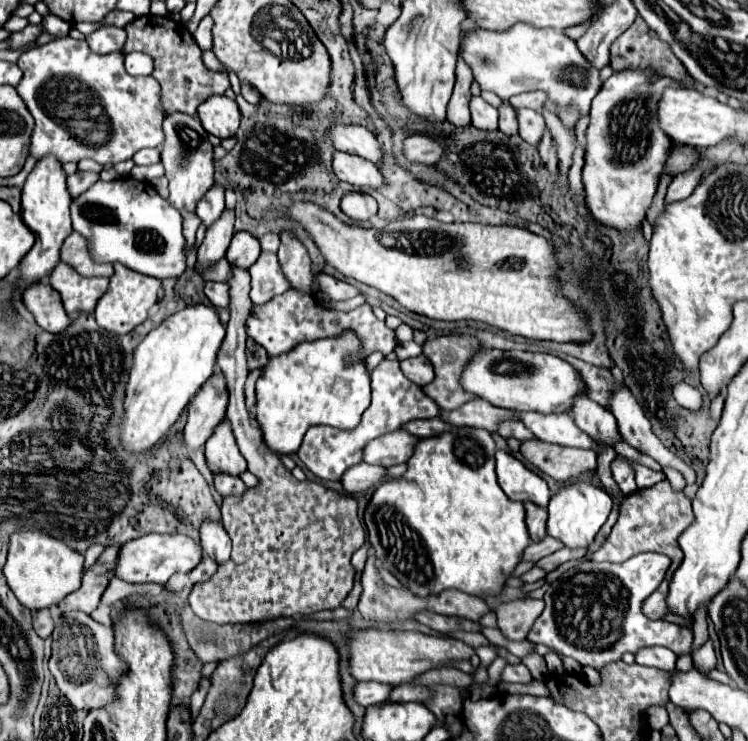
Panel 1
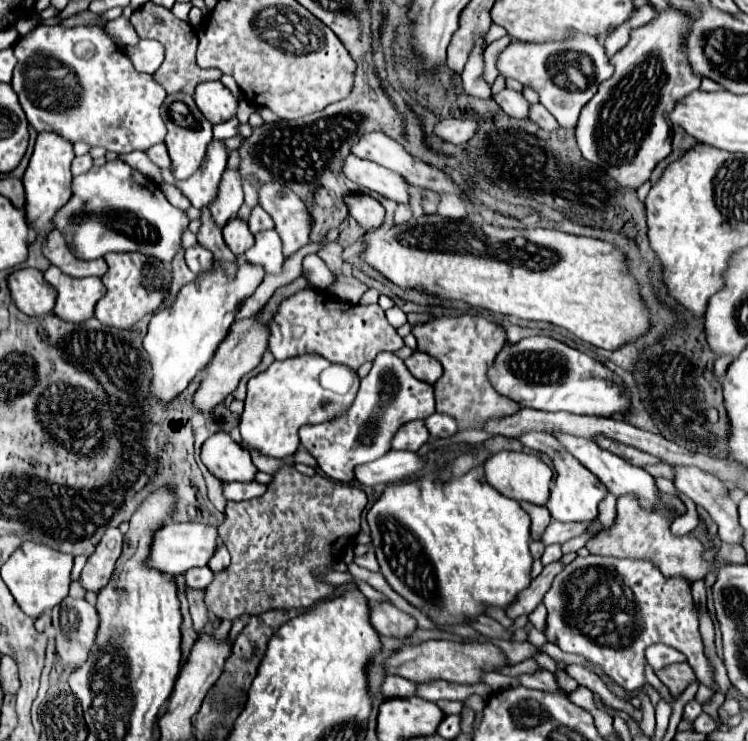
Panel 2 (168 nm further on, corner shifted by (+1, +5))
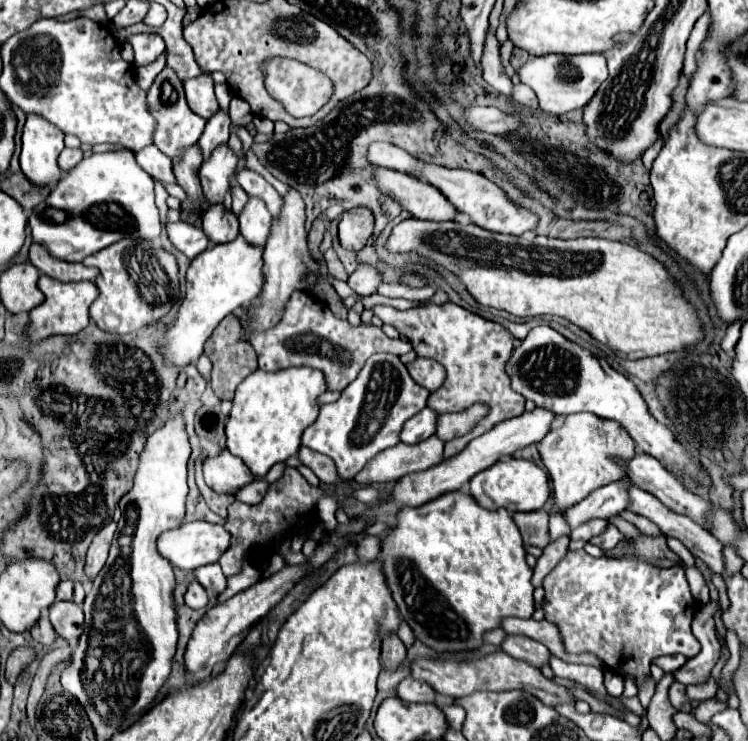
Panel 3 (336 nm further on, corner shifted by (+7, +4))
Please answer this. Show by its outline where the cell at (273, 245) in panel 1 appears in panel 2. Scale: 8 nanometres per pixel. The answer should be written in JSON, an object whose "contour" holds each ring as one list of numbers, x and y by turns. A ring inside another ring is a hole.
{"contour":[[254,206,252,214,250,214,250,220,248,220,248,226,250,226,250,232,256,234,260,230,274,228,274,222,272,222,272,218,260,206]]}

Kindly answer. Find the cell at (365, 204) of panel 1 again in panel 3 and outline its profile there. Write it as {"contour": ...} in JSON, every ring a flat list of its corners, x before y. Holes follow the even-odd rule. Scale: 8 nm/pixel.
{"contour":[[364,207,344,211,338,223,338,237,346,249,360,251,370,239,372,231,374,231,374,215,370,209]]}

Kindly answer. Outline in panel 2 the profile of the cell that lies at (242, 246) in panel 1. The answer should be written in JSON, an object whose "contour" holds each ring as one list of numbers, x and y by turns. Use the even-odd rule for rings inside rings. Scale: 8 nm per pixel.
{"contour":[[232,218,226,224,226,228,222,228,222,234,224,234,224,240,226,240,228,248,236,256,242,256,254,244,254,236,248,230,248,224,244,220,240,220,240,218]]}

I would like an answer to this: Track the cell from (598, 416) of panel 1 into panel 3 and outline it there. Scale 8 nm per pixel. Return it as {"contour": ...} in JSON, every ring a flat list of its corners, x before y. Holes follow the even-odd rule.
{"contour":[[636,453,632,459,622,461,614,459,622,467,626,467,628,477,634,485,642,487,644,491,656,495,664,505,674,509,676,513,692,517,692,521,706,527,706,515,710,513,710,503,688,489,652,455,648,453]]}

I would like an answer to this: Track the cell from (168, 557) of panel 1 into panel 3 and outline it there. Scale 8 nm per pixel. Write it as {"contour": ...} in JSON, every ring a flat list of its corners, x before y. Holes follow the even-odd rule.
{"contour":[[194,521,194,523,182,523,176,529,164,531,158,537,158,551,164,555,164,559,168,559,174,567,184,569,184,571,194,571,200,565,208,565,208,563,216,563,220,559,220,555,228,549,230,543,230,533,222,527,222,525,212,525,206,521]]}

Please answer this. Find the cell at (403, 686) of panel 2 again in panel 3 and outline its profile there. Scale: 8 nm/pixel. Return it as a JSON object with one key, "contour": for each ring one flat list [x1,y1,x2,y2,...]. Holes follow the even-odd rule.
{"contour":[[406,677,404,681,398,683,396,697,406,701,406,703,430,703,430,701,434,701,436,691,430,685,422,683,422,681]]}

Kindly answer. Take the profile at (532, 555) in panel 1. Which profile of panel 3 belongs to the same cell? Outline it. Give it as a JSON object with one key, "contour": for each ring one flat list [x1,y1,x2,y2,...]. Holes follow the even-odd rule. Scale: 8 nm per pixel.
{"contour":[[620,479,590,493,584,501,580,501,578,505,574,505,564,513,568,527,576,529,590,519,608,521,610,517,622,513,628,507,628,493,626,493,628,485,630,485,628,479]]}

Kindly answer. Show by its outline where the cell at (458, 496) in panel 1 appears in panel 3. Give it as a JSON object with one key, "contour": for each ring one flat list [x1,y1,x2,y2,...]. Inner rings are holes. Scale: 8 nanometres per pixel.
{"contour":[[450,491,444,493,420,507,402,507,396,513,396,523,386,531,386,535,378,537,380,539,380,555,378,555,378,563,382,565,384,577,386,577,386,585,392,593,392,599,398,605,400,615,408,621,408,625,414,629,414,635,426,643,428,647,436,649,436,651,470,651,482,645,482,635,490,629,500,627,500,619,502,617,532,617,534,613,534,587,530,583,532,579,532,569,526,565,526,549,520,537,520,531,516,529,516,523,512,521,512,515,506,509,484,509,474,497,470,497,470,493,462,493,462,491]]}

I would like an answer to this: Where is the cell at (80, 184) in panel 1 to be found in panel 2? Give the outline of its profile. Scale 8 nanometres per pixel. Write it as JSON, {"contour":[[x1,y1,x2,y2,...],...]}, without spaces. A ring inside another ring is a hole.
{"contour":[[84,154,84,156,76,156,72,160,72,174,78,176,82,172,88,172,92,168,92,156,90,154]]}

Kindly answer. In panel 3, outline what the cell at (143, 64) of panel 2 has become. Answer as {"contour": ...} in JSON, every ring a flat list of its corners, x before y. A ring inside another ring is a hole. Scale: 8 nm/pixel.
{"contour":[[132,35,126,39,134,47,134,65,144,67,156,61,164,53,164,41,160,35]]}

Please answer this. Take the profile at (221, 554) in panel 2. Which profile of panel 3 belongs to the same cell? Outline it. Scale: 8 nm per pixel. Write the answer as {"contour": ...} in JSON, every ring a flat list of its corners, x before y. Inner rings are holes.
{"contour":[[212,563,212,565,204,565,204,567,198,567,194,571,194,577,206,587,206,589,214,589,216,593,222,593,224,587,226,587,226,577,220,569,218,563]]}

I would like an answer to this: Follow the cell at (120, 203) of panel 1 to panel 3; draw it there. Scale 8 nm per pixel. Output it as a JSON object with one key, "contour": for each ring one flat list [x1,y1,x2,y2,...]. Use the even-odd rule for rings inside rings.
{"contour":[[128,149,82,159,74,169,64,173,56,189,34,209,28,225,34,241,64,261,84,261,84,257,126,237,154,241,162,231,160,213,154,203,154,181],[52,209,62,209,66,221,54,223,50,219]]}

